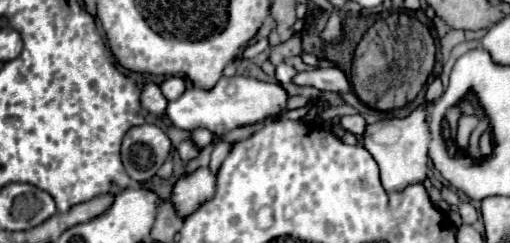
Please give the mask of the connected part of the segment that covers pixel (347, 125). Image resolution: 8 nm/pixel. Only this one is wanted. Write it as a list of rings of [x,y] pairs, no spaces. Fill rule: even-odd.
[[[350,115],[350,117],[342,117],[342,119],[340,119],[340,123],[342,123],[342,127],[344,127],[346,131],[354,133],[356,137],[362,137],[364,127],[366,127],[366,121],[364,121],[364,117],[362,117],[362,115]]]

